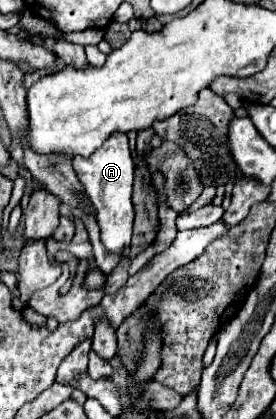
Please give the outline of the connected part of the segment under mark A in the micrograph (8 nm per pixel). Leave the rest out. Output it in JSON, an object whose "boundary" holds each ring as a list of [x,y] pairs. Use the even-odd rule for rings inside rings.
{"boundary":[[[113,134],[89,158],[83,158],[83,156],[73,158],[73,168],[75,168],[81,184],[85,186],[85,192],[89,194],[89,198],[97,210],[97,220],[99,220],[99,228],[101,228],[101,242],[107,246],[107,250],[121,254],[123,246],[131,242],[131,228],[133,228],[133,216],[135,216],[133,204],[131,204],[135,162],[131,158],[127,134]]]}

